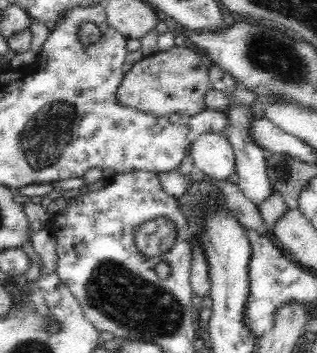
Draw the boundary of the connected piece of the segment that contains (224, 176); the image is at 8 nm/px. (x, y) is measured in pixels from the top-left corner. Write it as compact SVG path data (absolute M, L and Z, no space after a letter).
M206 132L192 140L189 155L193 167L201 170L205 178L213 181L227 181L236 172L236 158L232 145L226 136Z

